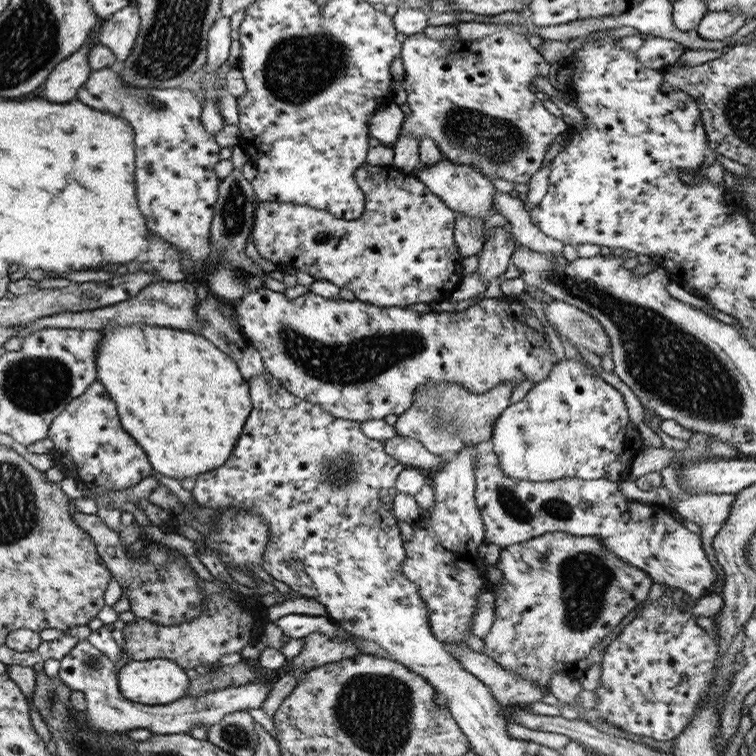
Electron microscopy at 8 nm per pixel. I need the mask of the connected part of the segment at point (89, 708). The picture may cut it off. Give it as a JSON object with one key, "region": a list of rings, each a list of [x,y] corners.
{"region":[[[86,639],[77,641],[77,644],[69,650],[67,655],[59,660],[58,677],[68,686],[71,691],[79,691],[85,695],[86,707],[81,713],[83,724],[87,725],[91,730],[99,731],[100,733],[128,733],[133,729],[146,728],[151,731],[153,735],[158,734],[179,734],[188,732],[196,726],[196,724],[202,724],[203,726],[210,727],[212,724],[219,722],[223,716],[236,710],[244,710],[247,708],[260,708],[261,703],[265,700],[267,693],[269,692],[269,683],[263,681],[262,678],[255,680],[251,683],[247,683],[238,687],[227,687],[221,690],[205,693],[196,699],[181,697],[179,700],[175,700],[166,705],[149,706],[138,702],[127,700],[118,689],[117,670],[115,670],[115,664],[103,655],[103,653],[96,650],[91,646],[90,642]]]}

